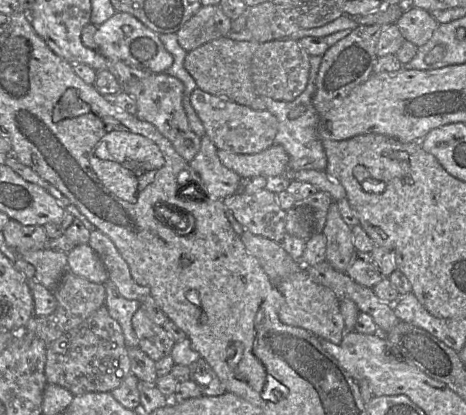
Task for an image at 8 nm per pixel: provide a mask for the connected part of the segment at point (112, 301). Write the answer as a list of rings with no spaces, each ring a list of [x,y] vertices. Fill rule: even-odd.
[[[109,280],[105,283],[105,288],[105,306],[110,316],[120,324],[127,348],[138,347],[138,338],[132,325],[132,318],[141,308],[140,301],[123,297],[116,285]]]

